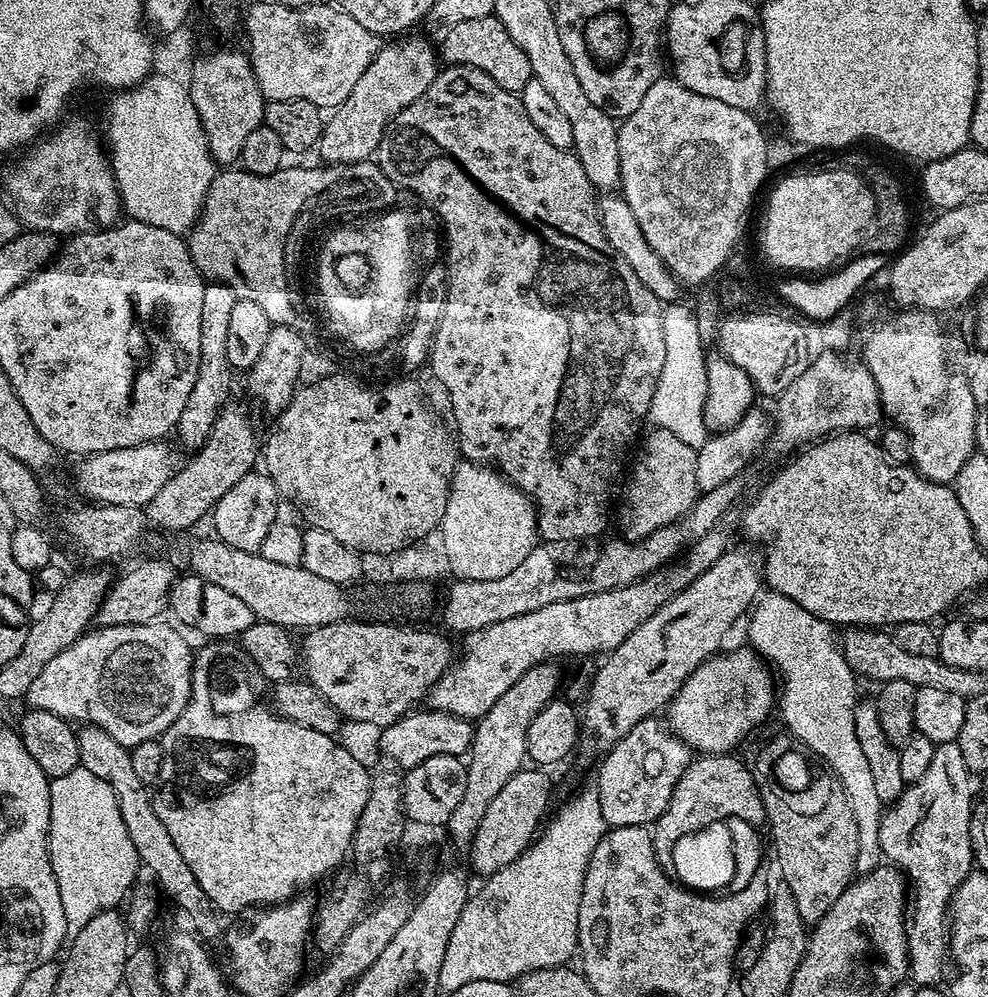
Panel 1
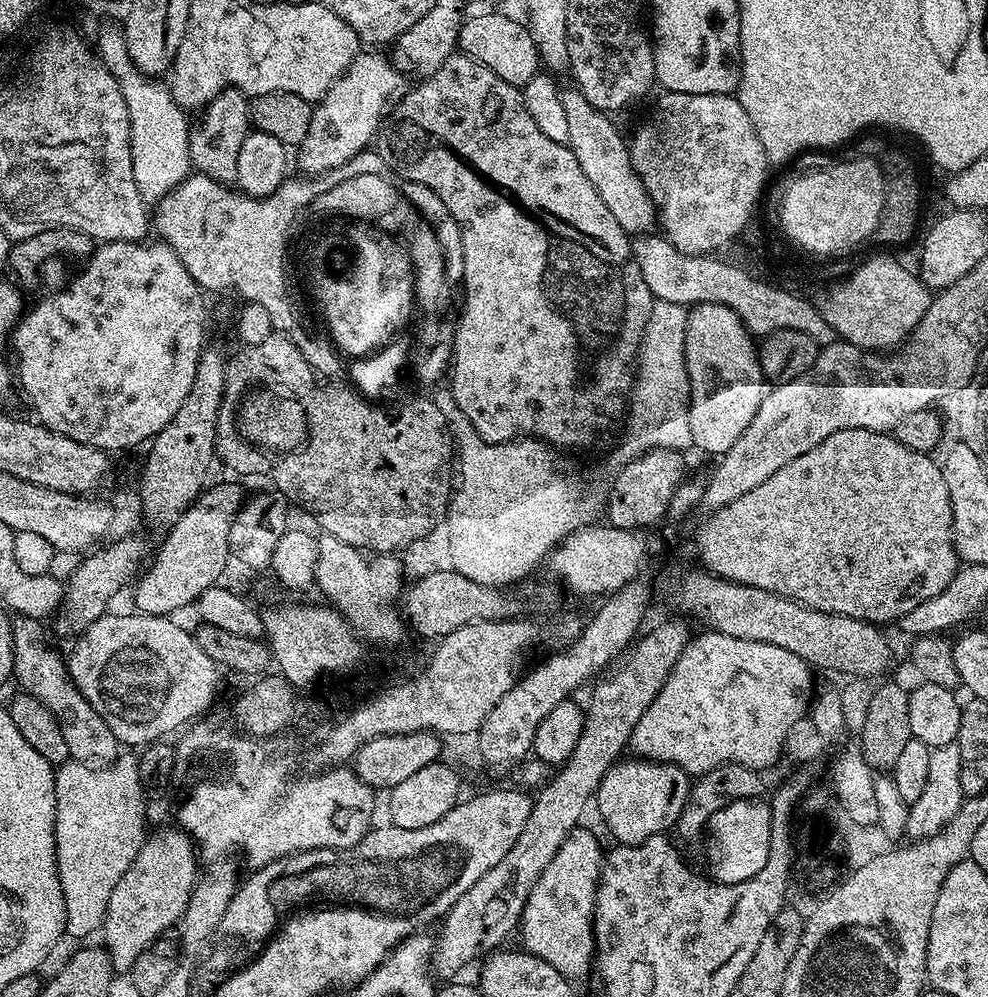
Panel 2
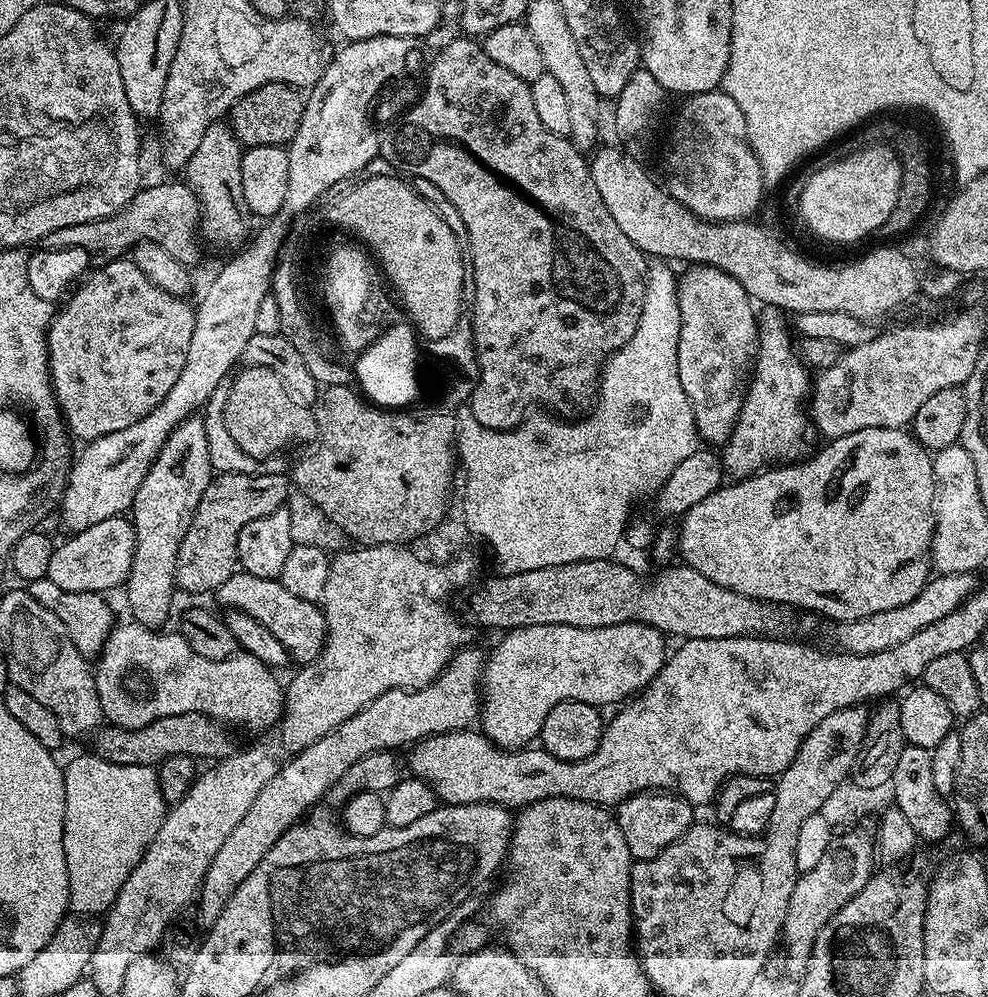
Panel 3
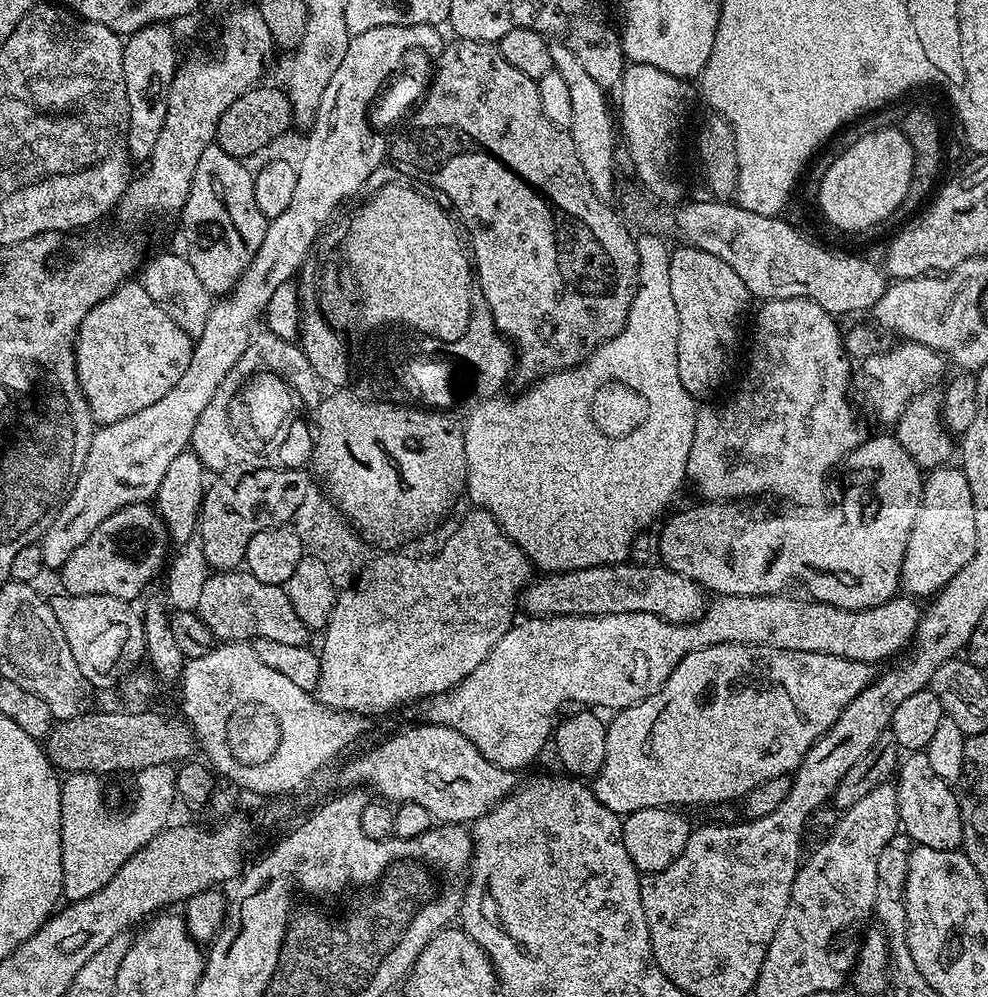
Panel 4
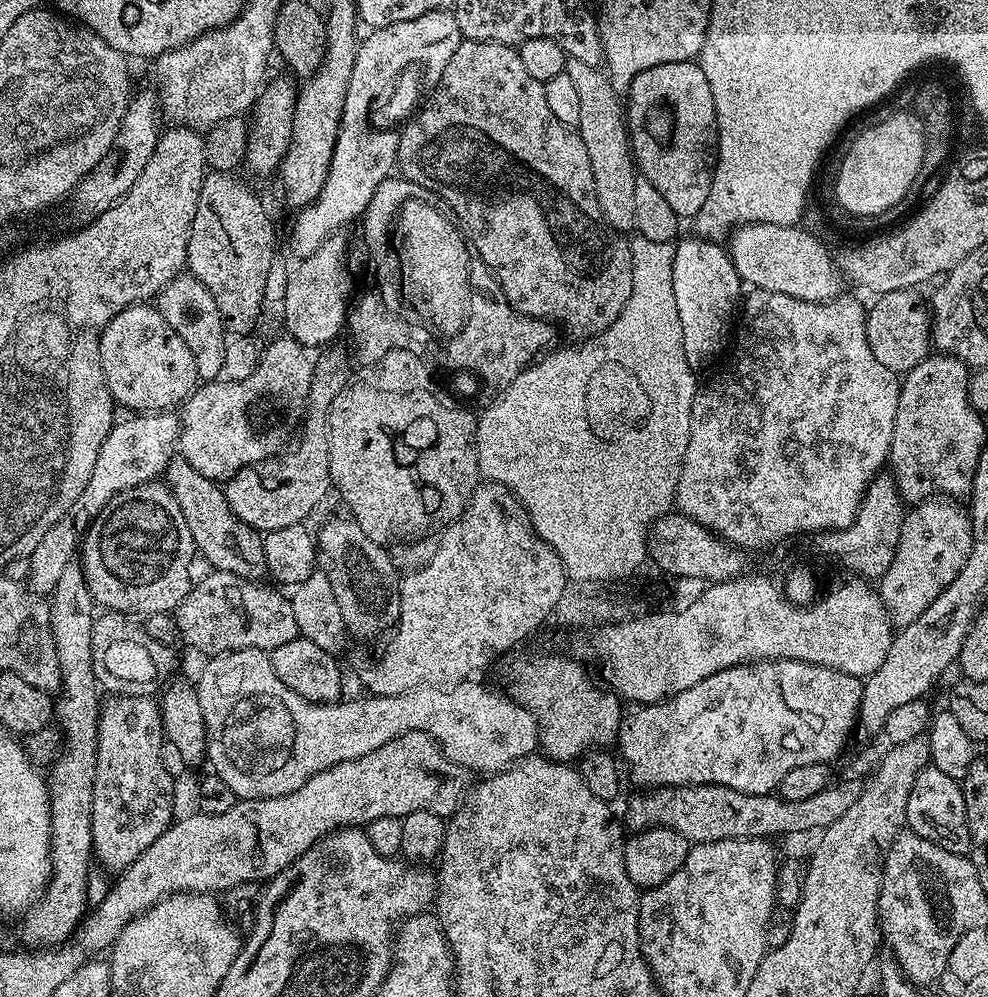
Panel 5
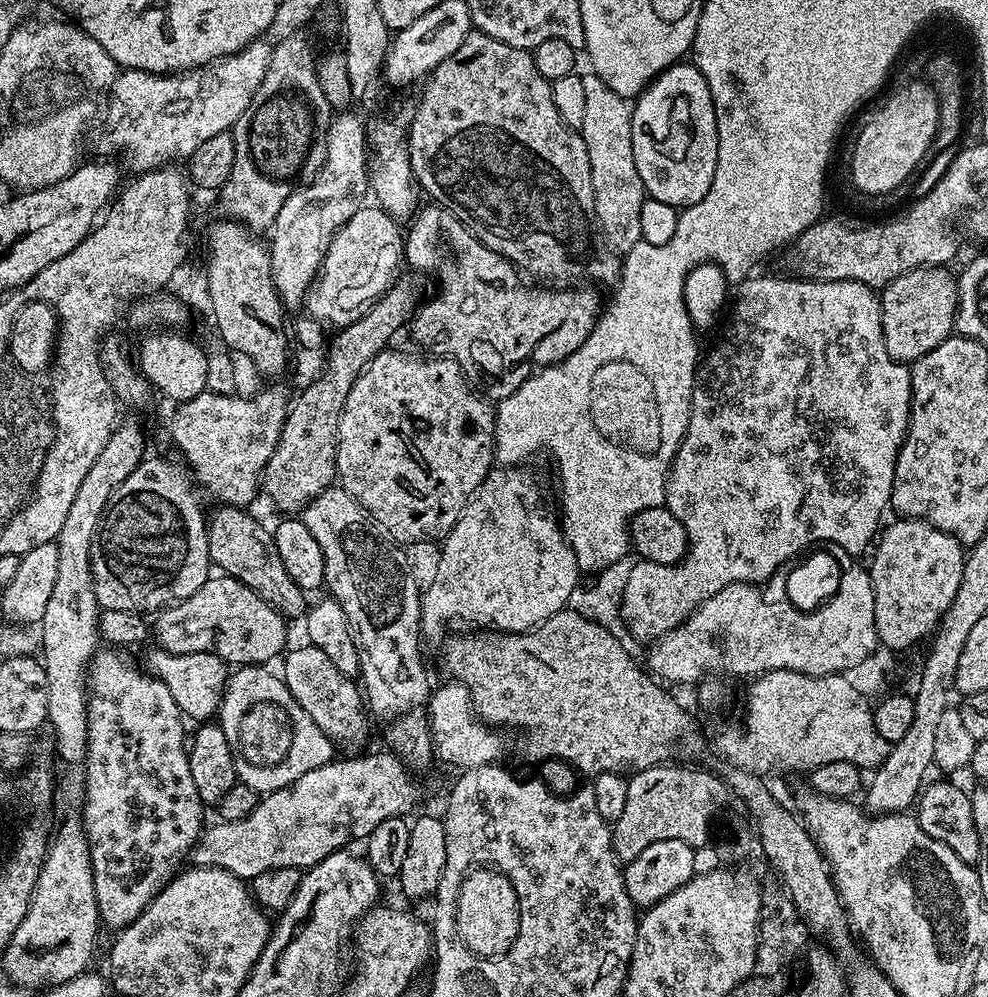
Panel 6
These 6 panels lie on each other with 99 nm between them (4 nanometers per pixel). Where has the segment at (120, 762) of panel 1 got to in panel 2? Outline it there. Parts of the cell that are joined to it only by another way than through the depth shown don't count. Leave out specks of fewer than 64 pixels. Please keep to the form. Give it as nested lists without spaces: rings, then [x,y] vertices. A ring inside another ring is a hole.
[[[12,616],[12,634],[14,636],[14,680],[20,683],[19,687],[25,692],[29,692],[58,722],[62,730],[62,738],[66,742],[66,750],[71,759],[91,764],[93,766],[103,766],[113,764],[116,757],[121,755],[122,745],[116,739],[114,730],[106,726],[102,714],[86,702],[86,698],[74,686],[74,682],[68,676],[68,665],[63,655],[52,649],[52,644],[48,641],[48,636],[44,633],[44,628],[39,619],[35,616]]]

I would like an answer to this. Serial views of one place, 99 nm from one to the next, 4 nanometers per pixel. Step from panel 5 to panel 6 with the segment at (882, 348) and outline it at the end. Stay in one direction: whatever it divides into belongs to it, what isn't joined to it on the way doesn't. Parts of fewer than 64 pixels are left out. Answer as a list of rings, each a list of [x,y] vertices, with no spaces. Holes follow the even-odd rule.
[[[944,266],[915,268],[890,282],[879,293],[886,350],[901,362],[915,362],[953,335],[958,280]]]

